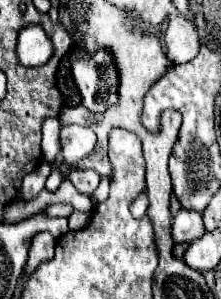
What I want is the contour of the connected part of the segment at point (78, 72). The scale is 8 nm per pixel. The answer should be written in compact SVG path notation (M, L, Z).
M98 49L92 57L78 59L72 65L72 79L88 111L102 113L116 103L118 75L112 57L106 51Z

